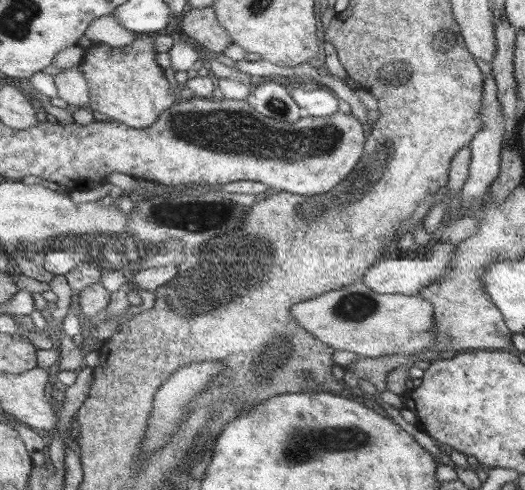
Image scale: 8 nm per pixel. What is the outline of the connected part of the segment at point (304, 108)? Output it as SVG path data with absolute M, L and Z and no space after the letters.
M308 84L290 88L292 101L308 118L326 118L337 112L337 98L326 91L326 88Z

